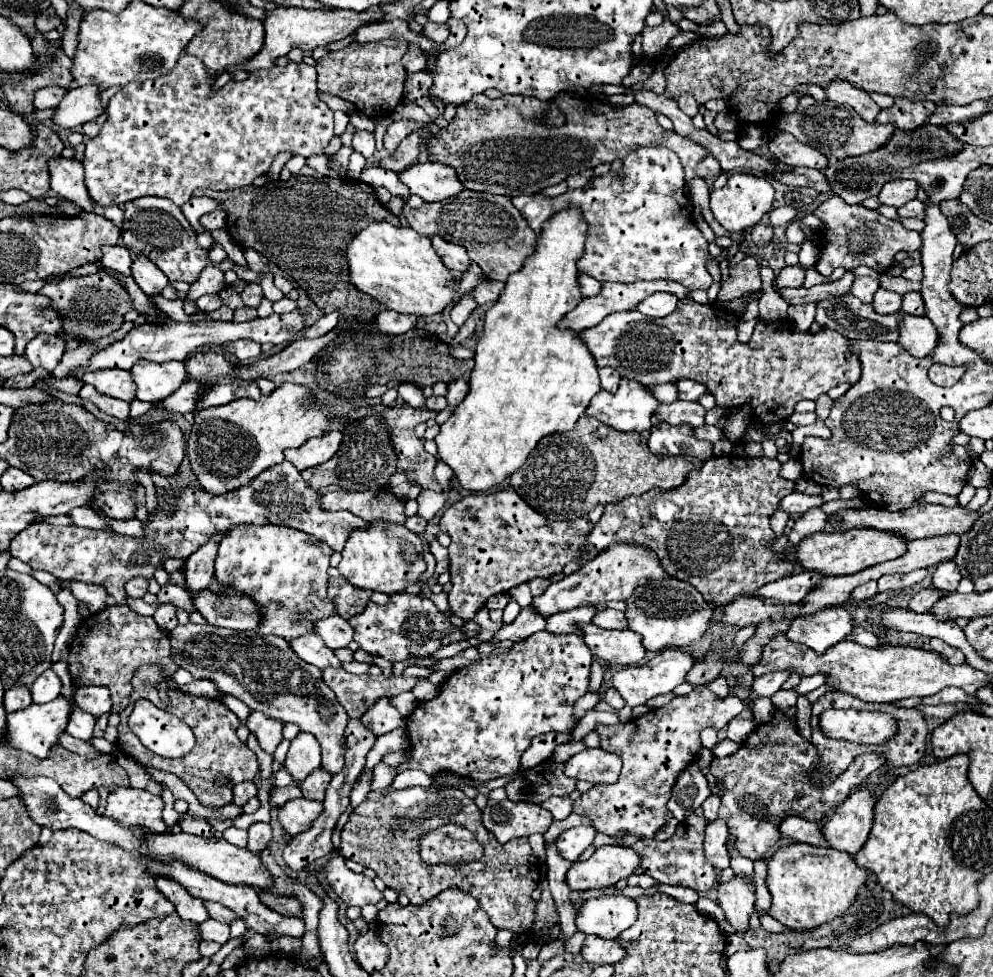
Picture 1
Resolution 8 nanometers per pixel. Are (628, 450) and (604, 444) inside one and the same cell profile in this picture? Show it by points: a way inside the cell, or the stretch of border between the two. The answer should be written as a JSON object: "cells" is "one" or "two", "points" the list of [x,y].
{"cells":"one","points":[[605,443]]}

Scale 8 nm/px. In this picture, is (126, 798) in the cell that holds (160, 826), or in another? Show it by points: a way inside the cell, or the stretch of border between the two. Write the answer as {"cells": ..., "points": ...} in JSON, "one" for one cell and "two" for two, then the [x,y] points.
{"cells":"one","points":[[125,803]]}

